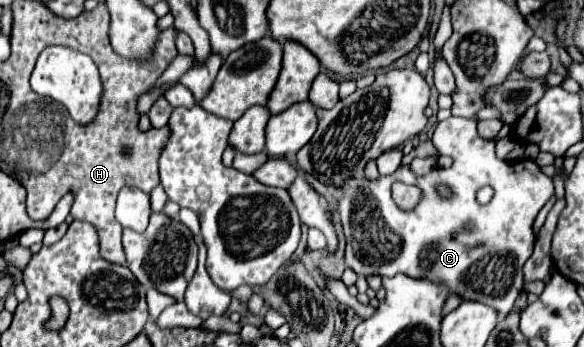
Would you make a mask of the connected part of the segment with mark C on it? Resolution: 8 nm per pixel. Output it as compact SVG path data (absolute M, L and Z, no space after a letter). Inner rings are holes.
M450 117L446 121L440 121L434 131L432 143L442 155L450 155L454 159L450 169L434 169L428 175L414 175L410 171L410 165L402 165L388 177L378 177L374 181L366 179L364 175L350 177L346 185L340 187L342 199L338 201L338 213L342 217L342 229L346 237L346 265L364 277L376 273L380 277L392 277L396 273L406 273L410 277L428 277L436 283L448 285L450 291L462 295L464 301L480 301L484 305L492 305L500 313L500 319L504 319L512 311L514 301L522 291L522 267L532 255L534 243L532 225L540 209L554 195L554 183L540 171L540 167L536 167L536 161L524 159L508 163L498 159L494 153L494 143L478 135L474 119ZM396 181L422 189L422 199L414 209L404 211L398 209L396 203L392 203L390 187ZM436 183L450 185L454 193L452 199L440 197L436 193ZM484 185L490 185L496 193L488 205L478 205L476 191Z

